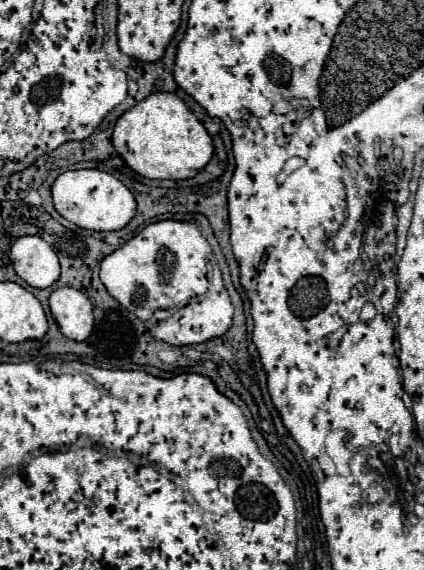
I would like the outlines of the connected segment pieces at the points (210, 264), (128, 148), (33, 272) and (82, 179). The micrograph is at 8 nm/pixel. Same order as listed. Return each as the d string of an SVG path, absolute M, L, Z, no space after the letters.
M172 219L150 223L102 259L100 281L124 309L146 325L154 339L168 345L206 343L224 335L232 325L234 307L224 289L222 273L194 223Z
M152 93L128 109L116 121L112 143L126 165L148 179L190 179L214 155L214 143L206 127L174 93Z
M18 237L10 249L14 271L30 285L46 289L60 277L60 263L54 249L40 237Z
M76 169L62 173L52 185L56 211L74 225L88 231L120 231L136 213L136 199L114 175L100 169Z

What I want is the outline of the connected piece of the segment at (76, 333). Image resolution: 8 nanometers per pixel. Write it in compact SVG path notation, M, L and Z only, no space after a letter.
M60 287L50 295L50 311L62 335L74 341L86 341L94 329L90 299L72 287Z

